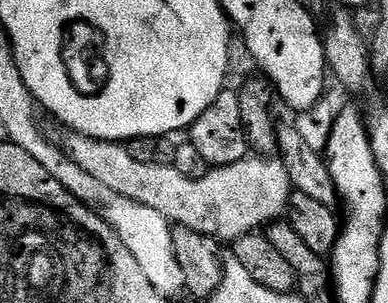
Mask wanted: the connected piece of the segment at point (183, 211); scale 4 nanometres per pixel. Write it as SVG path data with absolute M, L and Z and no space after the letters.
M69 132L66 137L63 140L65 153L80 168L87 170L87 174L103 182L103 186L115 190L115 194L123 194L123 198L131 198L131 202L139 202L143 206L151 206L151 210L159 210L159 214L169 219L170 225L195 230L218 242L235 241L241 236L264 229L274 220L282 219L294 191L287 170L279 158L246 158L222 168L210 167L206 176L188 176L187 173L180 172L180 167L177 166L150 166L138 162L136 158L131 158L124 143L115 140L96 140L90 136L80 136L77 132Z

